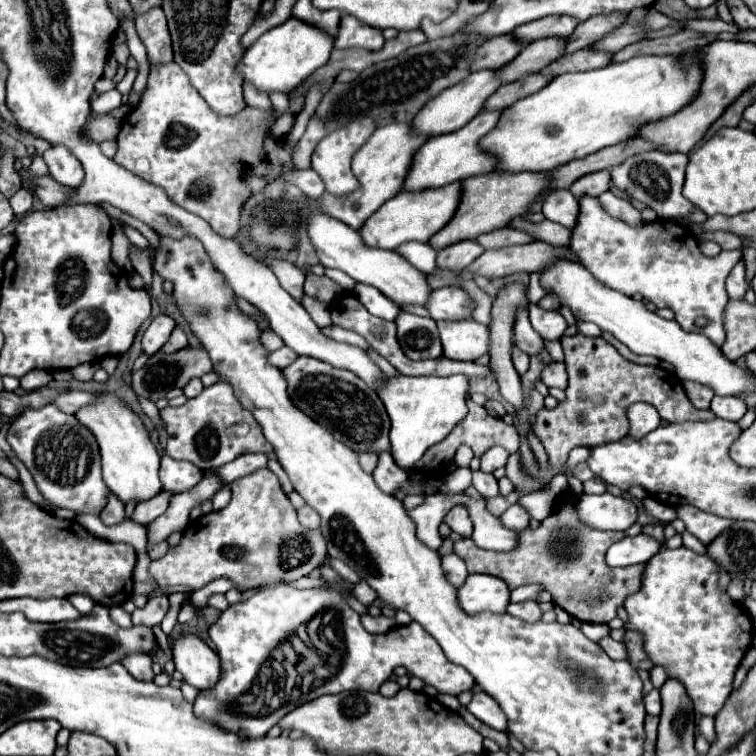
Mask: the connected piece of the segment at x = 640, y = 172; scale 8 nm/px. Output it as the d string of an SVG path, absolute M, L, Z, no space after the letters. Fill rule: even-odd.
M652 150L638 156L628 158L624 164L612 168L612 182L624 190L630 198L652 208L660 218L688 218L694 206L682 196L684 170L688 164L688 156L680 152L662 152Z

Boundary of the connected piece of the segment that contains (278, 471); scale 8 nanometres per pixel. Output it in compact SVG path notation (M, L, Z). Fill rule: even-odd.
M270 458L270 462L268 462L268 468L280 478L280 484L282 484L282 488L284 488L284 492L286 494L290 494L294 488L292 488L292 484L290 484L290 480L288 480L288 474L284 472L284 468L278 464L278 460L276 458Z

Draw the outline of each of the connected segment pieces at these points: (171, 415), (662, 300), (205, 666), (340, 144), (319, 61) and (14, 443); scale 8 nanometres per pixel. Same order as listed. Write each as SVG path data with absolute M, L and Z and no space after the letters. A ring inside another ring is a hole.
M222 380L204 388L202 394L178 408L168 406L160 410L160 416L168 430L166 454L174 460L188 460L200 470L224 466L226 462L232 462L248 452L272 452L272 444L264 438L252 412L240 404L232 386Z
M588 196L578 202L580 220L572 228L570 248L602 284L628 296L642 294L658 308L670 308L686 332L700 332L716 346L724 344L724 310L728 304L724 280L742 258L740 250L722 250L718 256L708 258L700 254L696 236L688 226L680 226L674 220L630 226L610 216L598 198ZM696 318L706 318L706 326L698 326Z
M196 634L180 636L172 646L176 670L198 690L208 690L220 680L218 654L208 648Z
M356 118L352 122L348 122L348 126L336 128L334 132L330 132L314 150L312 154L312 168L322 176L324 184L326 184L326 192L334 194L334 196L344 196L350 194L354 190L358 190L358 180L354 178L352 170L350 170L350 160L354 156L354 152L364 144L364 140L368 140L372 136L372 132L376 130L376 120L374 118Z
M288 18L284 24L260 36L246 50L242 62L238 64L238 72L242 74L244 82L256 86L256 90L262 90L268 96L272 92L282 92L288 96L330 60L332 48L334 40L326 32L320 32L314 26L296 18Z
M48 404L40 410L24 410L8 430L8 442L16 458L30 470L40 494L54 506L74 510L76 514L100 514L108 502L110 490L104 486L100 470L100 450L90 430L74 416Z

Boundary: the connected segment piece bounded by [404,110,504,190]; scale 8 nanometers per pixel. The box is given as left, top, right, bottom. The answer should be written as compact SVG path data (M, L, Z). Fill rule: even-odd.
M484 110L476 118L472 118L464 128L440 136L432 136L414 156L412 170L404 182L404 190L426 190L426 188L440 188L456 180L464 180L476 174L492 172L498 166L498 158L494 154L488 154L480 148L480 140L496 128L500 114L504 110Z

